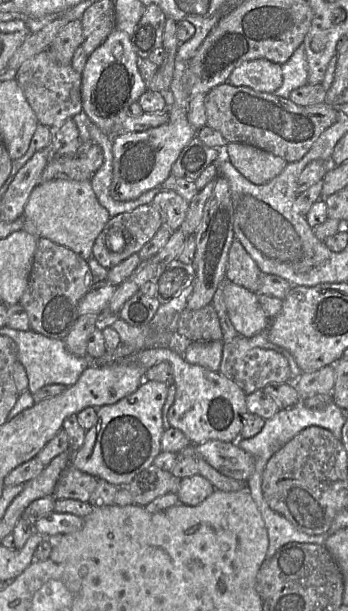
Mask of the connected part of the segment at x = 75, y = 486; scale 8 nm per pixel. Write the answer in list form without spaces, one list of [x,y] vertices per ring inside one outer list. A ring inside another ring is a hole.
[[[68,465],[61,472],[53,495],[56,500],[72,499],[88,502],[97,484],[96,477]]]

